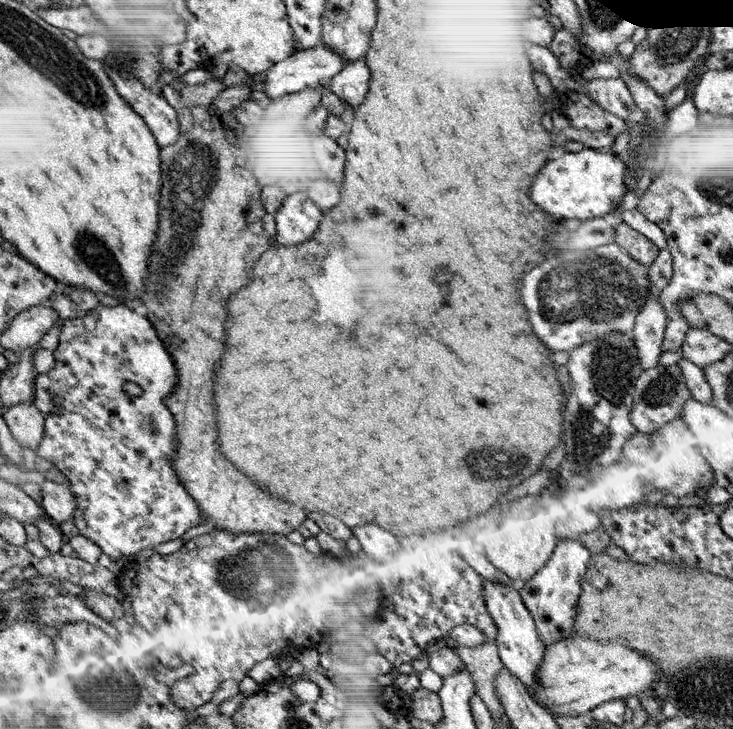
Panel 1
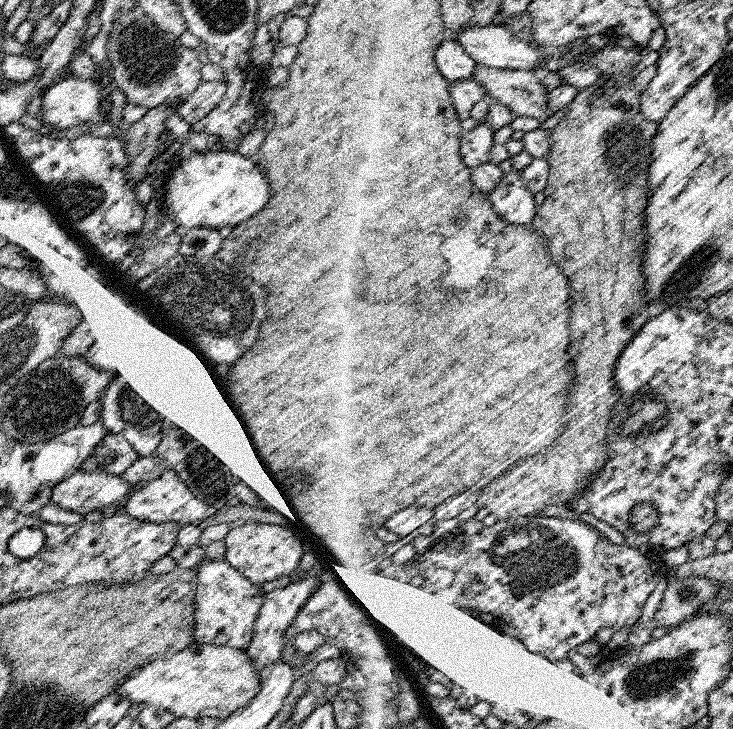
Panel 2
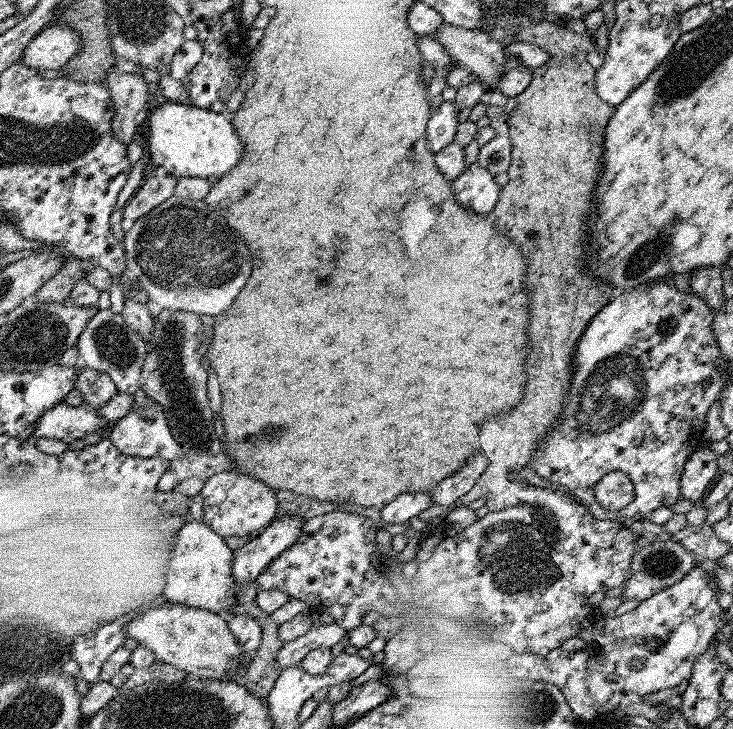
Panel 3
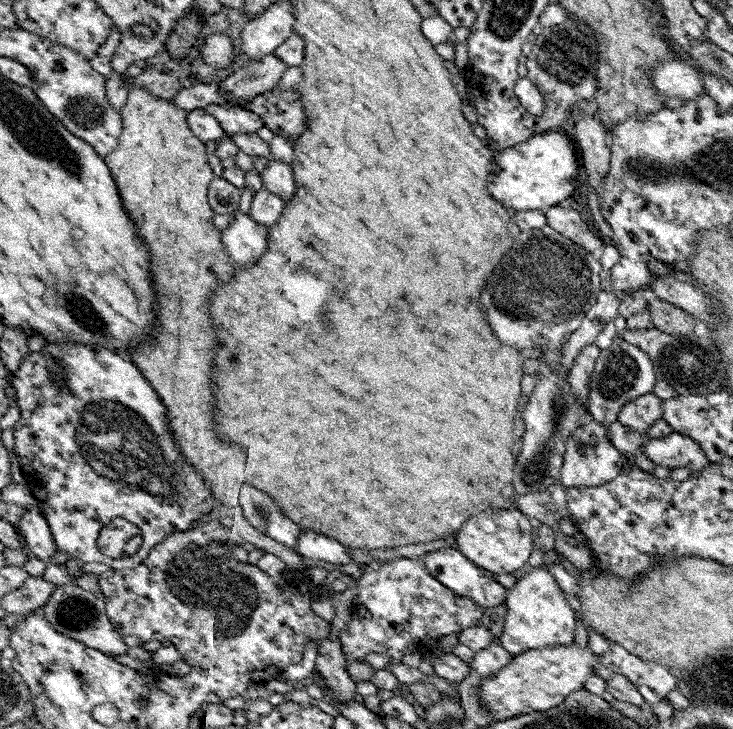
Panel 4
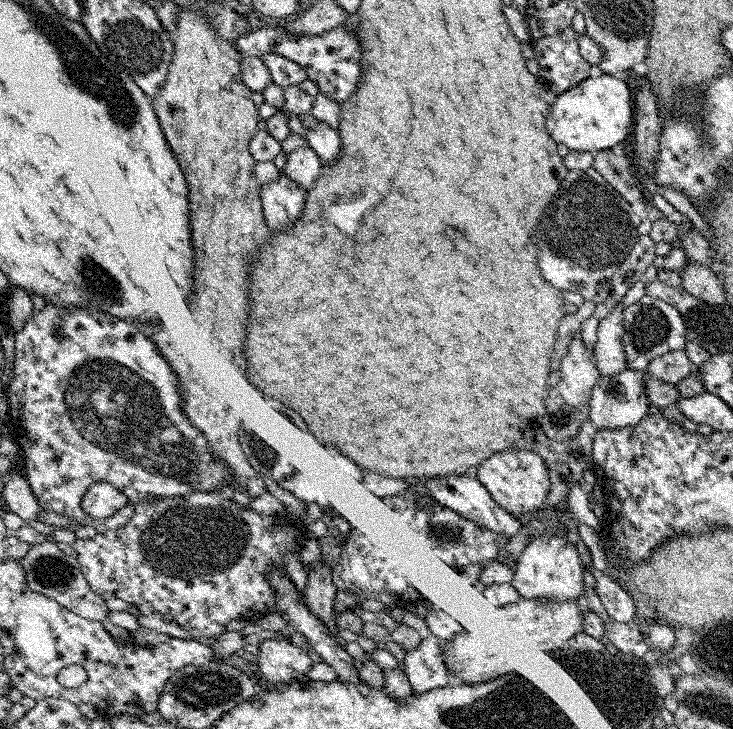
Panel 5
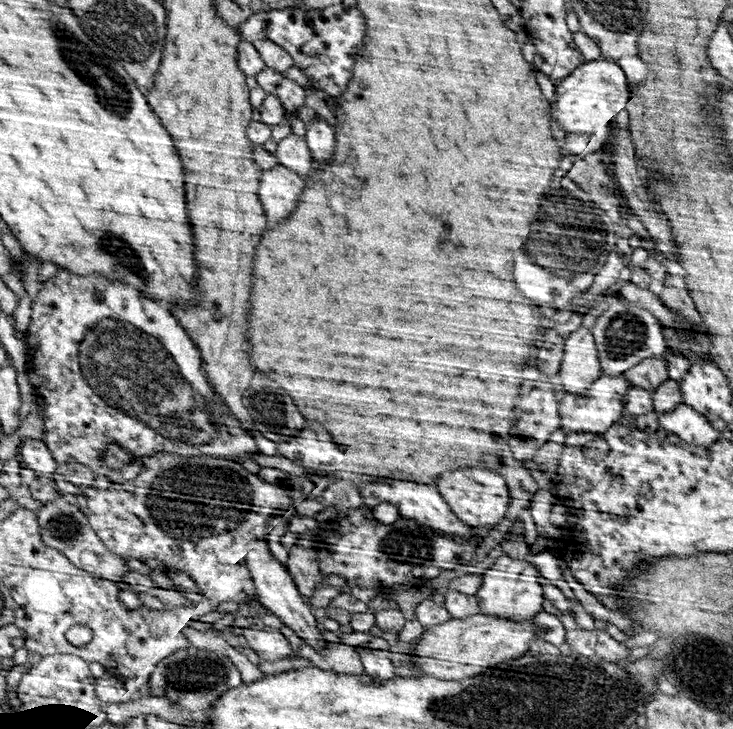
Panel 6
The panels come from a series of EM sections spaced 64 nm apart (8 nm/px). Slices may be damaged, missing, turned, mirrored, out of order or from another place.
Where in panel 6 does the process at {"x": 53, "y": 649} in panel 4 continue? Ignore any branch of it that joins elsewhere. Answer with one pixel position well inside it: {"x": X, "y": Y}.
{"x": 51, "y": 595}

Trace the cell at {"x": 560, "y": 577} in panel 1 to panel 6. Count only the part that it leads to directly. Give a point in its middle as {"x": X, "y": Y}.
{"x": 511, "y": 589}

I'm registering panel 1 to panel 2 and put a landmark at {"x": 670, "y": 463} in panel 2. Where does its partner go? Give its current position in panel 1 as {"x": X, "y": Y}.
{"x": 125, "y": 473}

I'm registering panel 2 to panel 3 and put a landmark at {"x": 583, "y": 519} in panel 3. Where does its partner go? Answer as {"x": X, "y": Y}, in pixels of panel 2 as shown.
{"x": 609, "y": 548}

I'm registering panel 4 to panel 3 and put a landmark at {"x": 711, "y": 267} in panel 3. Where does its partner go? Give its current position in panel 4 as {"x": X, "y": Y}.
{"x": 10, "y": 319}

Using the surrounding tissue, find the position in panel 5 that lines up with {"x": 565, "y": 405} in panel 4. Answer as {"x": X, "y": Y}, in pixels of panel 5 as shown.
{"x": 594, "y": 352}

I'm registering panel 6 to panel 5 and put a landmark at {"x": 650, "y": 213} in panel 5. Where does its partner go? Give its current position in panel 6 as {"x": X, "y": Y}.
{"x": 625, "y": 221}

